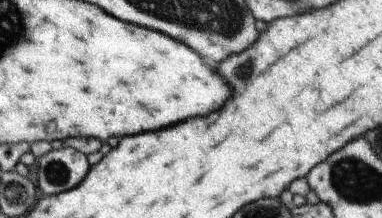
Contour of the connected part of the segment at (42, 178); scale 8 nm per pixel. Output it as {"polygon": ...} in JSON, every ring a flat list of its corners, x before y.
{"polygon":[[71,147,50,150,36,161,36,187,39,193,45,195,55,195,75,187,89,171,89,163,85,155]]}

